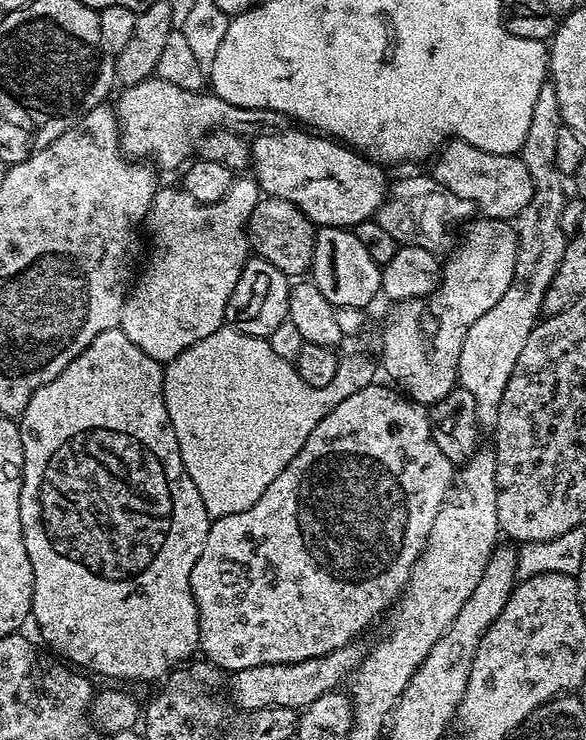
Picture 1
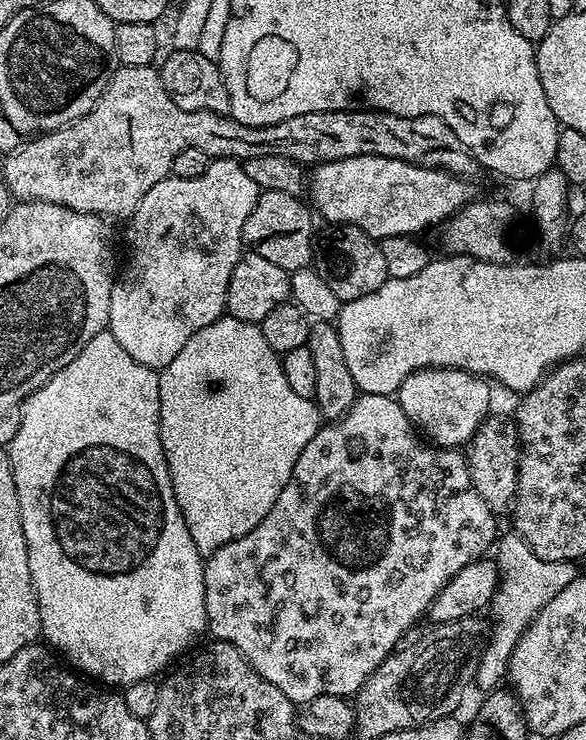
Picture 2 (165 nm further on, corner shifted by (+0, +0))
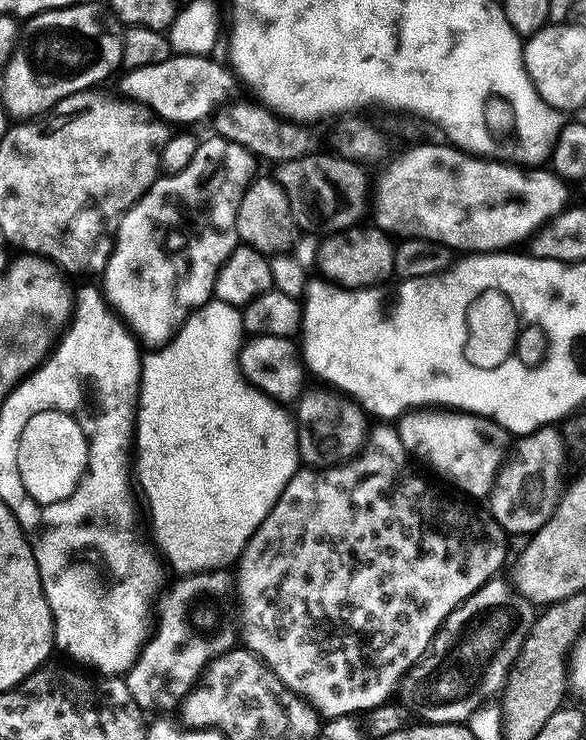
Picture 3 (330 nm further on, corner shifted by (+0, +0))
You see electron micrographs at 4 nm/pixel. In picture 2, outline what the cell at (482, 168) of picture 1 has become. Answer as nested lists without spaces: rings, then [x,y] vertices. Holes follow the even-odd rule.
[[[120,66],[112,73],[98,102],[82,118],[52,132],[45,132],[3,157],[6,182],[13,197],[20,202],[40,200],[43,204],[61,204],[72,212],[85,212],[91,216],[131,217],[142,198],[158,182],[169,179],[172,163],[182,150],[197,148],[210,158],[233,157],[243,162],[258,154],[278,154],[281,158],[297,160],[305,166],[334,162],[342,158],[381,156],[410,162],[427,168],[440,168],[451,176],[472,178],[481,171],[474,154],[450,126],[437,116],[399,116],[379,110],[345,110],[343,112],[311,112],[274,122],[270,126],[251,128],[233,120],[231,115],[219,112],[191,112],[174,106],[170,94],[164,89],[159,71],[152,66]]]

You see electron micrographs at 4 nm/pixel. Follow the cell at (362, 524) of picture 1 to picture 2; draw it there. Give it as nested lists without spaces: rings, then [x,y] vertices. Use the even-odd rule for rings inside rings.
[[[369,392],[357,395],[356,401],[350,406],[350,410],[346,410],[346,414],[342,418],[325,423],[319,427],[314,436],[310,438],[310,442],[306,443],[305,449],[298,455],[289,481],[286,482],[286,486],[282,492],[278,494],[274,506],[270,506],[270,514],[266,514],[266,518],[262,518],[262,522],[258,522],[258,526],[254,526],[254,530],[242,534],[242,538],[238,538],[234,542],[226,542],[226,546],[222,546],[217,552],[211,553],[207,557],[204,566],[204,609],[208,615],[207,631],[209,633],[213,632],[211,635],[215,639],[224,640],[228,644],[233,644],[248,659],[250,666],[255,672],[262,674],[262,678],[266,678],[266,682],[278,686],[278,690],[282,690],[282,694],[286,694],[286,698],[290,698],[293,704],[297,706],[310,702],[319,696],[355,697],[357,690],[368,681],[370,674],[374,674],[374,670],[378,665],[396,651],[398,645],[405,639],[403,636],[415,626],[416,619],[419,616],[423,617],[427,613],[428,607],[432,605],[434,598],[442,590],[442,586],[446,586],[446,582],[450,582],[450,578],[457,576],[470,562],[481,559],[487,553],[484,552],[487,548],[489,551],[493,547],[494,541],[498,536],[495,519],[497,520],[497,517],[494,515],[492,509],[489,508],[487,502],[482,498],[482,494],[478,494],[478,490],[474,490],[472,479],[468,473],[467,459],[459,451],[451,448],[433,446],[431,443],[421,439],[418,435],[416,425],[410,422],[410,418],[406,418],[406,410],[402,410],[400,401],[396,399],[395,395],[383,396],[382,394],[370,394]]]

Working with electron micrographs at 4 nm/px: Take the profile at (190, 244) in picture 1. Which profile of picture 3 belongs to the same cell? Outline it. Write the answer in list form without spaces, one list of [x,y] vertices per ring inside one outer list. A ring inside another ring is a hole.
[[[180,173],[173,176],[164,174],[157,178],[148,188],[140,201],[133,204],[128,209],[127,214],[120,219],[120,224],[116,227],[114,233],[114,243],[112,245],[112,253],[108,259],[108,265],[104,267],[102,273],[102,291],[105,300],[108,301],[113,312],[128,325],[133,336],[141,345],[147,346],[163,346],[176,335],[181,326],[184,324],[184,319],[196,309],[201,308],[203,304],[208,303],[213,299],[216,290],[216,275],[218,270],[226,262],[226,258],[230,258],[230,254],[238,246],[238,237],[236,235],[236,219],[238,218],[239,204],[184,204],[184,176]]]

